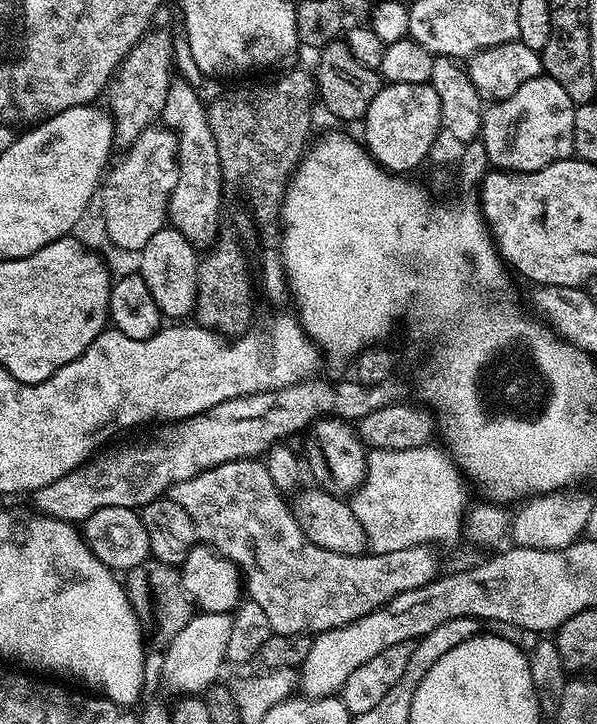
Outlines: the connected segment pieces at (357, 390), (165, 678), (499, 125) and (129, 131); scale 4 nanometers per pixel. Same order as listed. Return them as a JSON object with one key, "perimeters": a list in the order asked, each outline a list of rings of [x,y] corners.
{"perimeters":[[[[313,378],[304,380],[294,386],[279,388],[277,392],[259,392],[242,398],[231,399],[230,402],[218,402],[208,412],[191,416],[189,420],[181,420],[175,425],[169,440],[161,444],[136,444],[133,448],[124,448],[105,460],[100,460],[92,469],[85,467],[58,478],[50,486],[42,486],[31,493],[30,500],[36,503],[35,511],[41,516],[51,516],[54,520],[67,520],[69,522],[83,522],[98,510],[106,510],[106,506],[126,506],[127,508],[143,509],[150,502],[161,499],[165,494],[171,493],[172,487],[178,482],[186,482],[194,478],[202,470],[210,470],[214,466],[222,466],[222,462],[235,460],[255,460],[263,457],[274,444],[279,444],[285,438],[292,436],[309,427],[313,422],[325,418],[335,418],[349,422],[360,421],[364,415],[370,414],[382,407],[390,407],[401,399],[404,388],[397,382],[386,384],[367,385],[355,378],[340,380],[331,384],[328,380]]],[[[197,611],[174,634],[174,638],[163,649],[164,661],[160,664],[160,680],[177,697],[195,697],[204,691],[220,676],[220,667],[225,667],[230,642],[232,617],[226,612]]],[[[546,74],[530,78],[530,82],[518,86],[518,91],[510,94],[510,98],[485,107],[478,137],[479,143],[484,143],[483,159],[501,172],[533,172],[569,159],[575,150],[576,107],[570,94],[566,94],[554,78]]],[[[156,28],[145,33],[143,39],[128,52],[128,57],[116,69],[110,84],[110,96],[112,92],[110,113],[115,121],[117,145],[133,144],[138,134],[153,127],[163,117],[166,94],[173,82],[173,73],[171,74],[173,56],[174,42],[171,36],[166,31]]]]}

